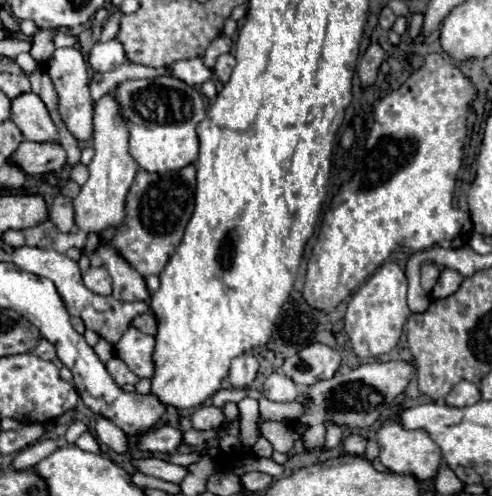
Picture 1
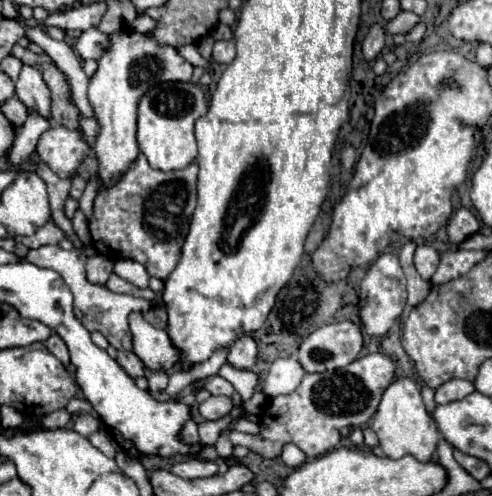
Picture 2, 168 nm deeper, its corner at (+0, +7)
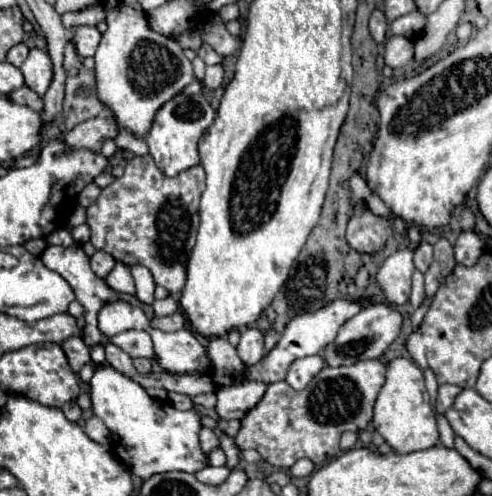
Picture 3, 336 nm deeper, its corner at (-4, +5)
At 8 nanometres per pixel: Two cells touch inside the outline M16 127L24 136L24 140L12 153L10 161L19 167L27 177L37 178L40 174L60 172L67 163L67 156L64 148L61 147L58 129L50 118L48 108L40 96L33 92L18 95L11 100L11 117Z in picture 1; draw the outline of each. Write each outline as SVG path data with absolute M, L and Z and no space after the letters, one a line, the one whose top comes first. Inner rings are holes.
M33 92L18 95L11 100L11 117L24 140L38 143L60 143L58 129L50 118L48 108Z
M23 140L10 161L27 177L37 178L40 174L60 172L67 163L67 156L60 144Z

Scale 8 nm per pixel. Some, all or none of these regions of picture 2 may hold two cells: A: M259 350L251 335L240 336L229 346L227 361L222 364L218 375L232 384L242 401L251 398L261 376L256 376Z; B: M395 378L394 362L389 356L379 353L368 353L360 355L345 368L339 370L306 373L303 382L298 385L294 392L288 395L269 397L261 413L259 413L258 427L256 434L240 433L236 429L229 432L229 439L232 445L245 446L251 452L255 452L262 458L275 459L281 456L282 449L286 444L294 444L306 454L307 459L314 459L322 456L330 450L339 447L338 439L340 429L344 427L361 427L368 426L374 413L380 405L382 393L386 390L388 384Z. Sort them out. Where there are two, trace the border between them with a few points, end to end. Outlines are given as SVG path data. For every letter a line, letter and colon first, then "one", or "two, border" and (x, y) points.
A: two, border (227, 361), (236, 367), (255, 370)
B: one

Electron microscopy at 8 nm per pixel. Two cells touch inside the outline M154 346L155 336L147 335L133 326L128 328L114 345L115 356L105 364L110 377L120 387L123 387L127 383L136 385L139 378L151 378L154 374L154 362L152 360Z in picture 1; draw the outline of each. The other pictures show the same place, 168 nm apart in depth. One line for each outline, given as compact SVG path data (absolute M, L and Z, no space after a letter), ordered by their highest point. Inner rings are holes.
M131 326L114 345L115 356L117 356L117 359L123 361L123 363L126 363L126 366L129 367L134 375L139 378L151 378L154 374L154 362L152 360L154 346L155 336L147 335L136 329L136 327Z
M117 356L112 357L110 361L105 364L106 370L114 382L117 383L120 387L129 383L130 385L136 385L139 381L139 377L134 375L130 371L129 367L126 366L126 363L123 363L120 359L117 359Z

